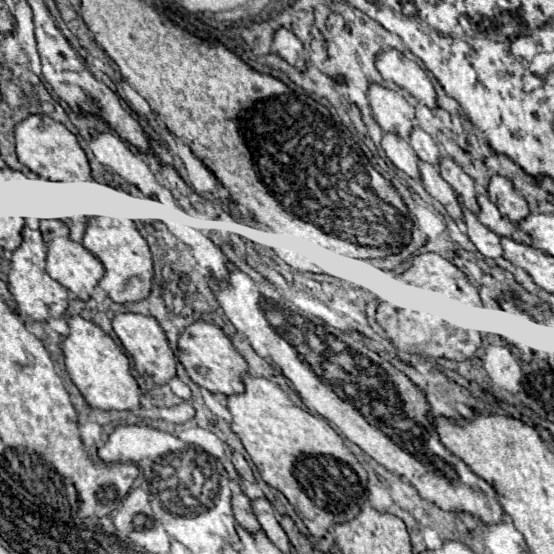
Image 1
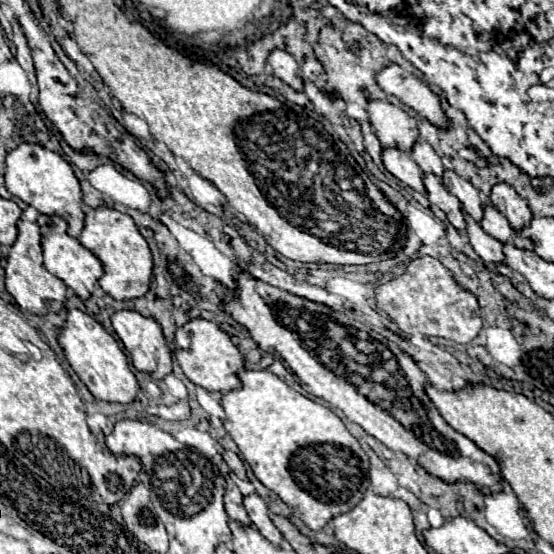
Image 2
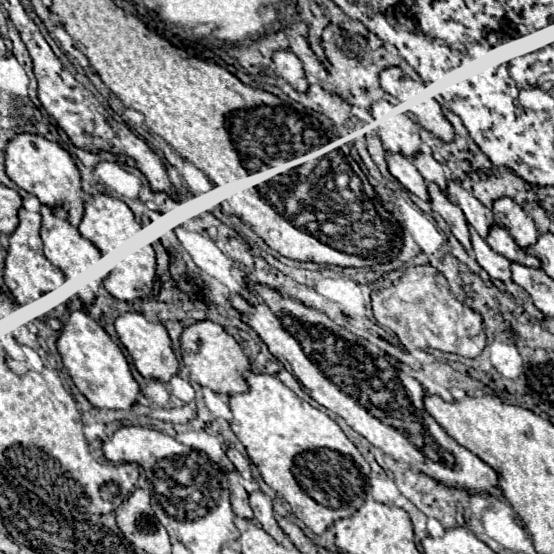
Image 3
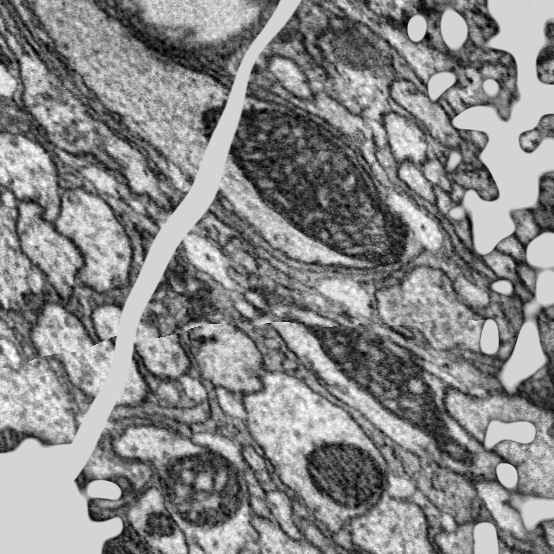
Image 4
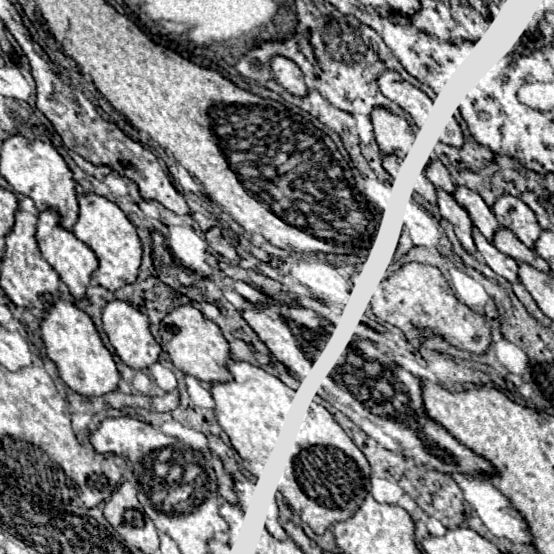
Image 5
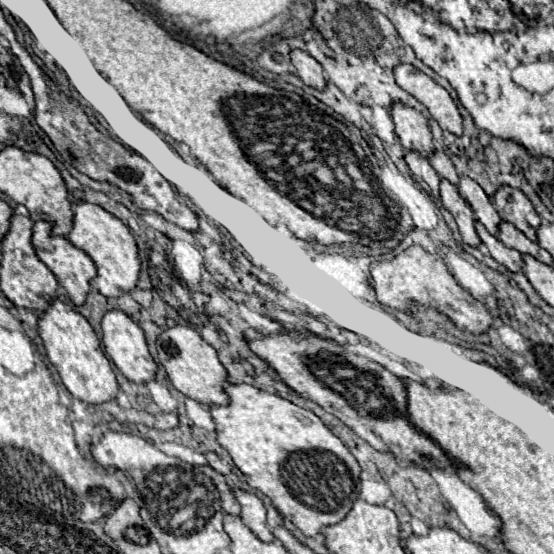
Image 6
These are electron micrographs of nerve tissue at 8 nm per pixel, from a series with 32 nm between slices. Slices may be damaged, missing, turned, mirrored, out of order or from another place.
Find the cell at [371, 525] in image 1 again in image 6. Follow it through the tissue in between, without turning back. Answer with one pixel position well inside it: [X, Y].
[368, 539]

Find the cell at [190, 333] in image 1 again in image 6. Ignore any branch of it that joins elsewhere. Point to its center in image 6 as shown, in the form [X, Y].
[193, 368]

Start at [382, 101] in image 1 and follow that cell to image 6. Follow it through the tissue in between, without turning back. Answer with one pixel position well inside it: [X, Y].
[415, 133]

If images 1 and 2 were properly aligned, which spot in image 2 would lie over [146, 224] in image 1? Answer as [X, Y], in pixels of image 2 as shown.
[149, 225]

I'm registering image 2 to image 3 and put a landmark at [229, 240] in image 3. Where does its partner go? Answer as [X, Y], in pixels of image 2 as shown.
[229, 241]

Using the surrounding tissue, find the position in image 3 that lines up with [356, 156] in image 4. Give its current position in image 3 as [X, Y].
[348, 152]

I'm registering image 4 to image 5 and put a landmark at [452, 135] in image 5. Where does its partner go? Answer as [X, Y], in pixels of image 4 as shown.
[450, 139]

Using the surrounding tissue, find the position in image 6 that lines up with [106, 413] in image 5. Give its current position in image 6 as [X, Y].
[108, 424]

